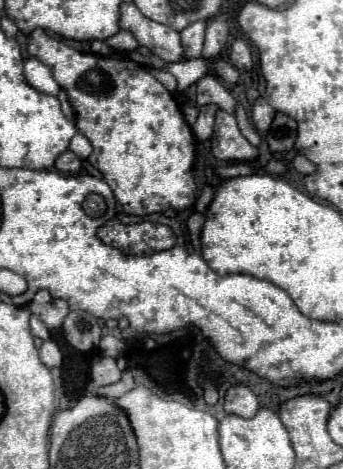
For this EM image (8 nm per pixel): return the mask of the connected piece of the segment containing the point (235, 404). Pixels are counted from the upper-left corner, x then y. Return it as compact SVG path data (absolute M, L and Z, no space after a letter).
M234 385L226 391L224 409L226 413L234 413L240 417L254 417L260 405L258 405L256 395L246 385Z

